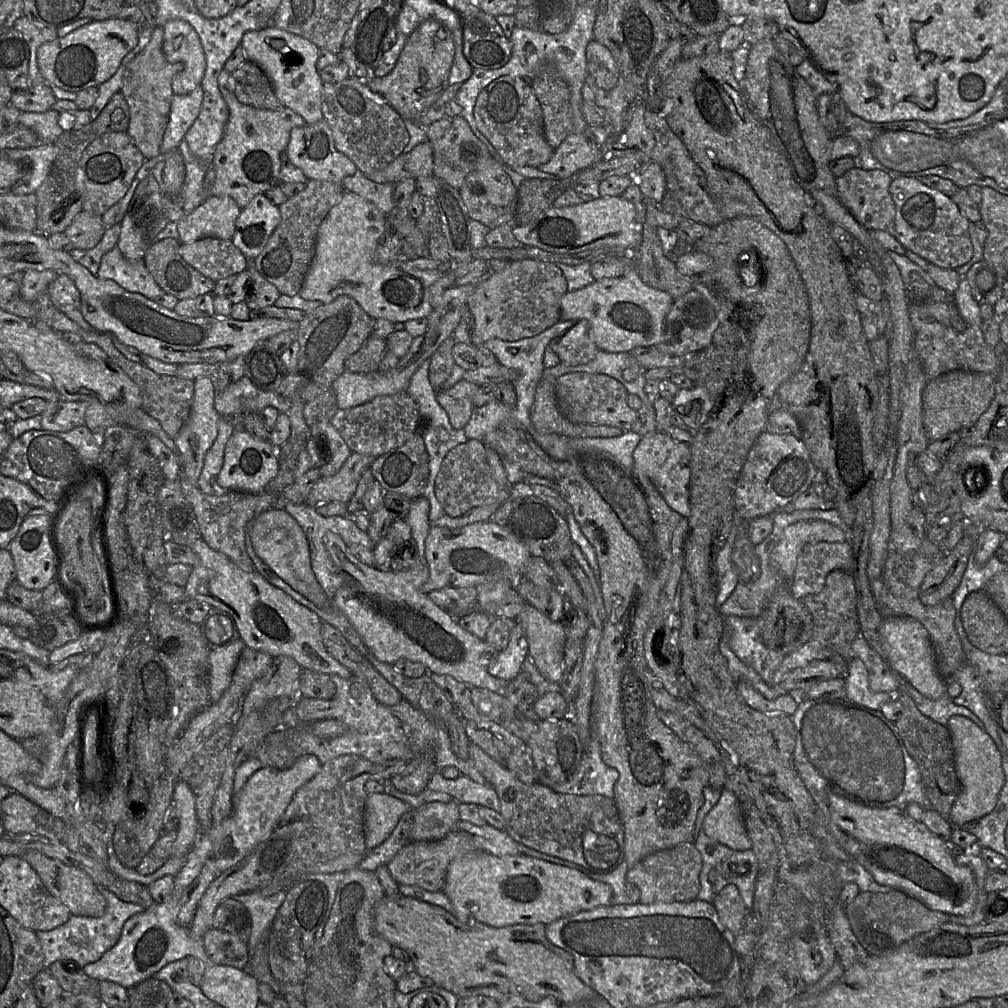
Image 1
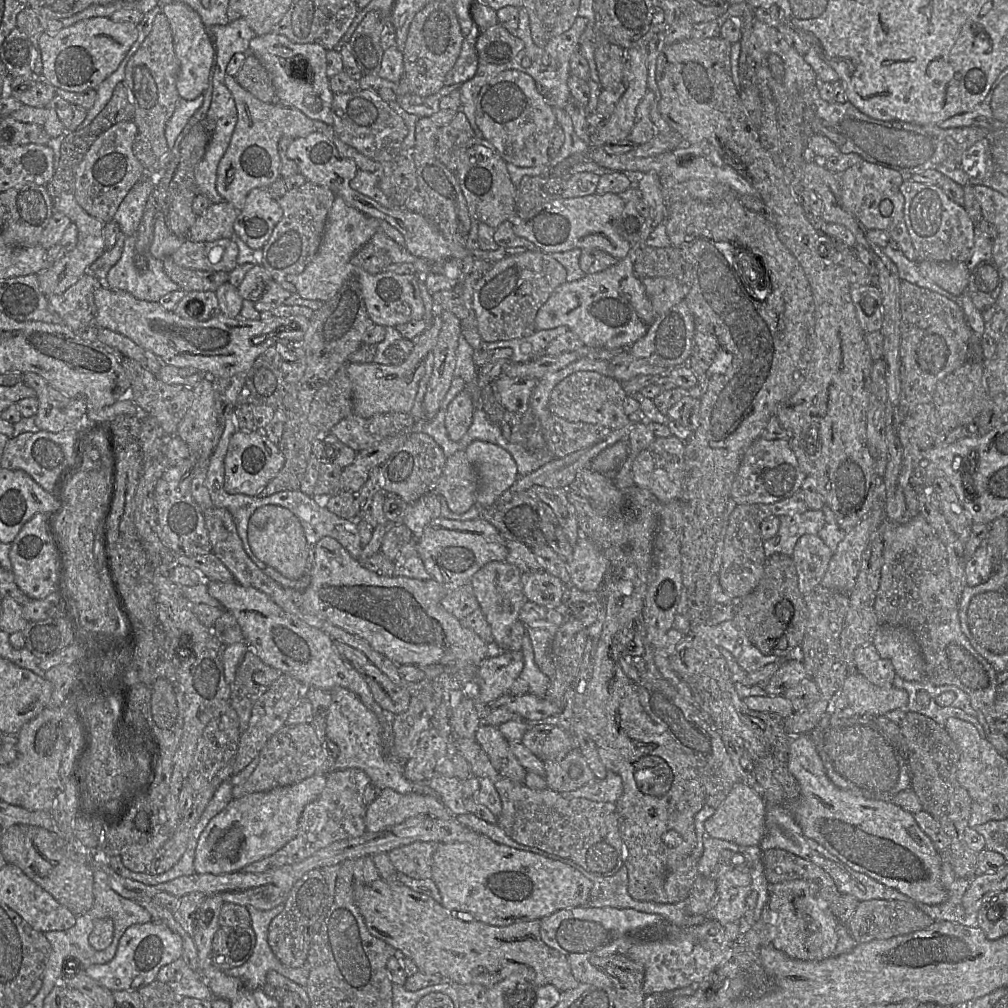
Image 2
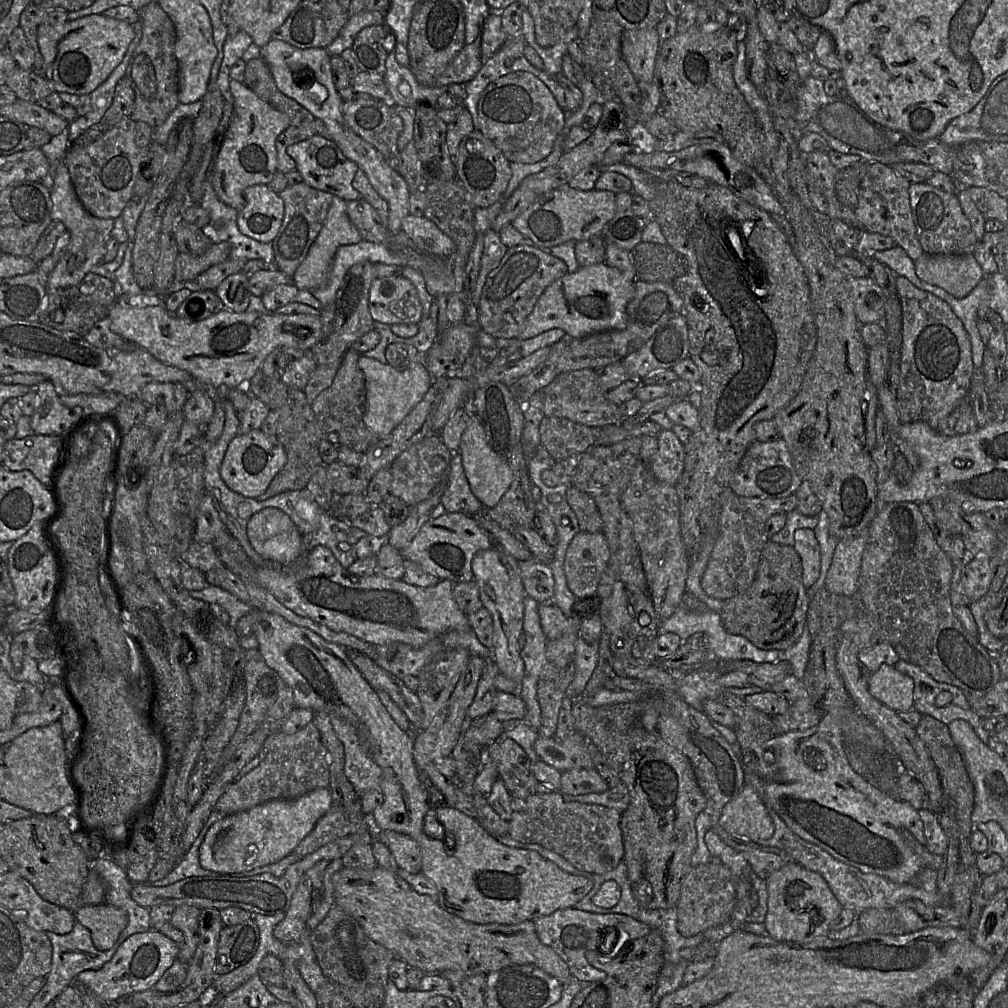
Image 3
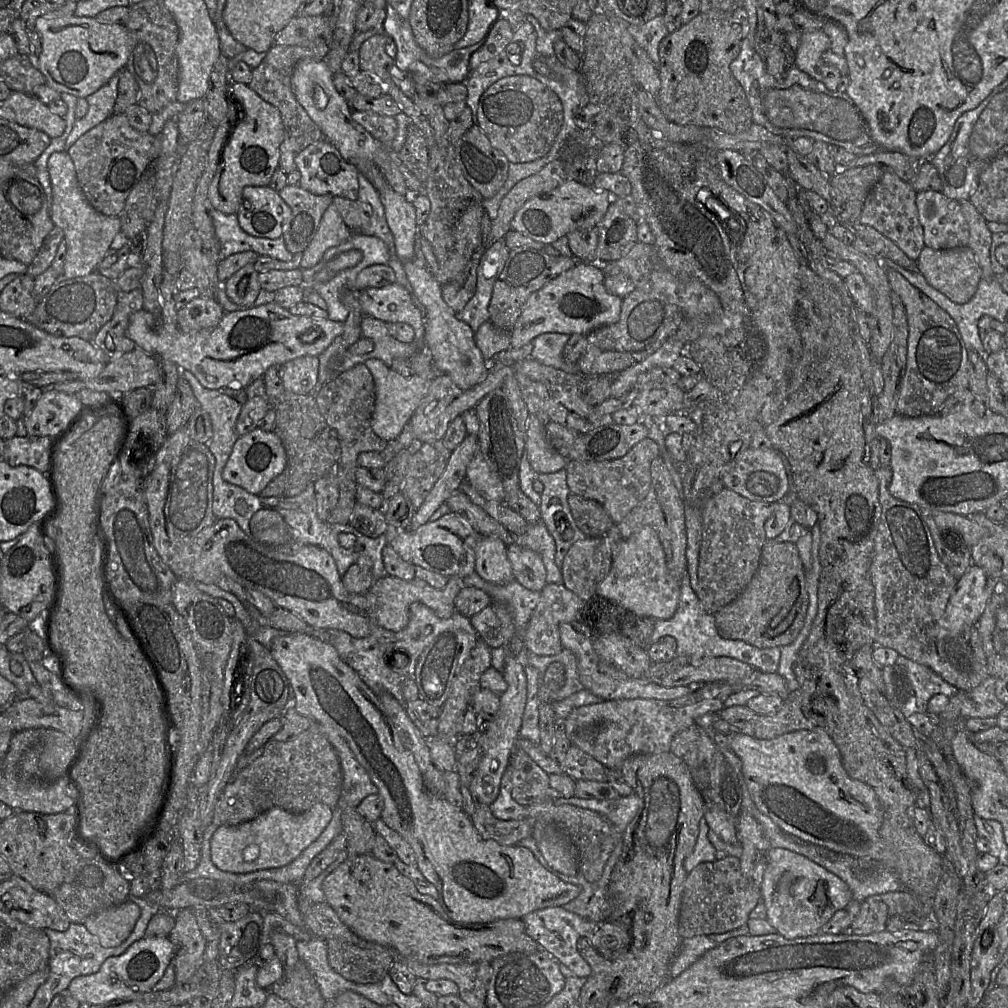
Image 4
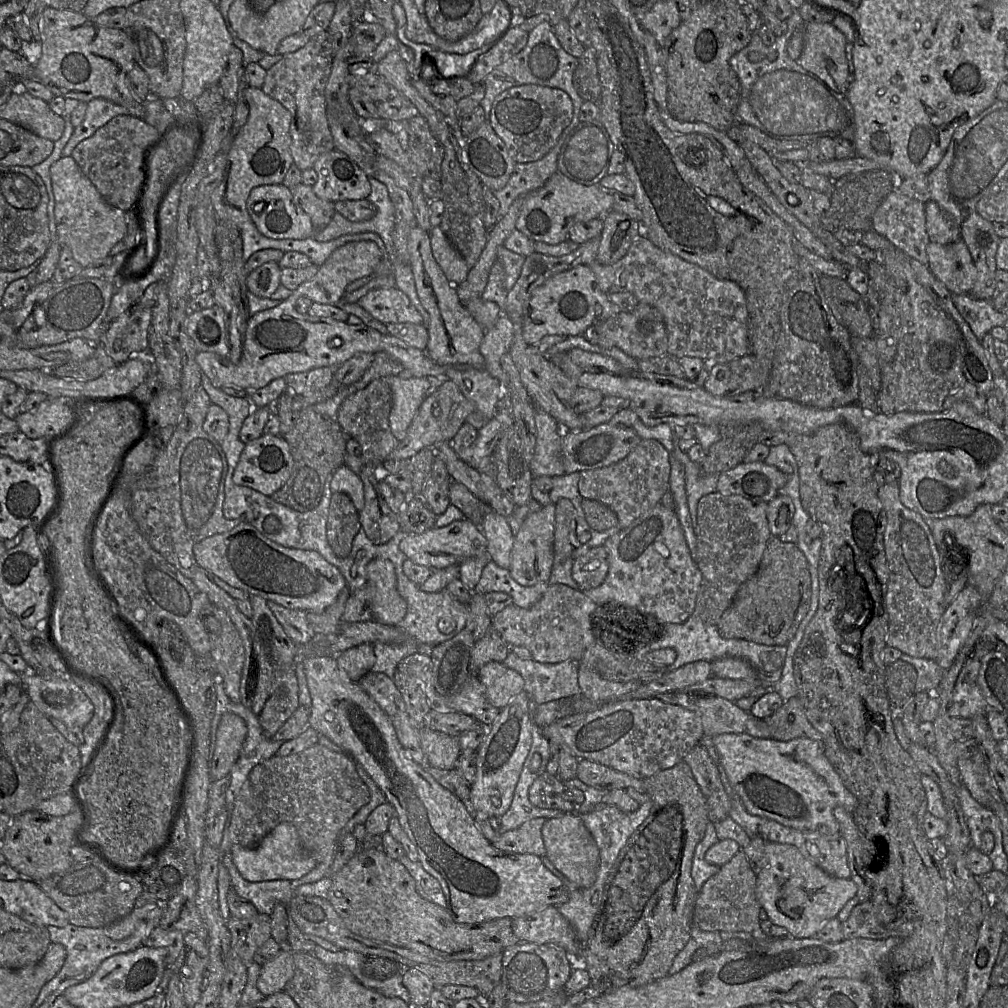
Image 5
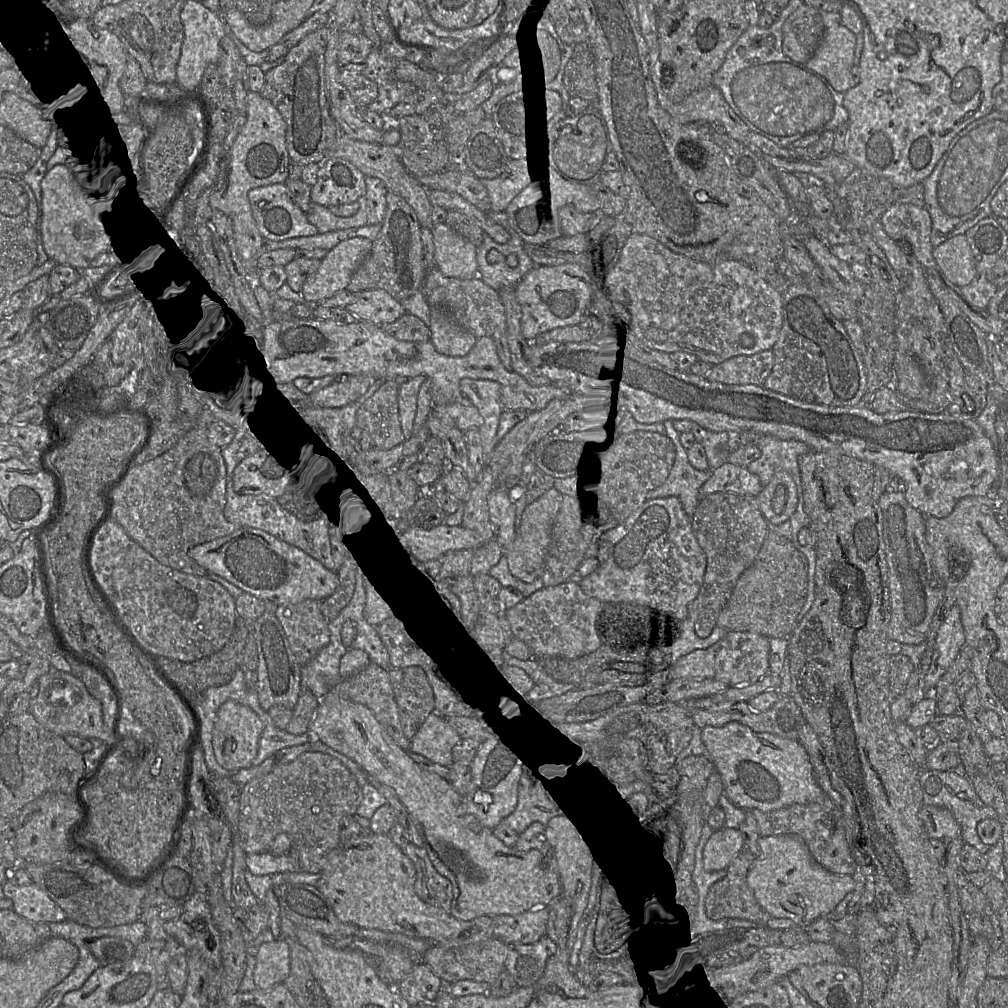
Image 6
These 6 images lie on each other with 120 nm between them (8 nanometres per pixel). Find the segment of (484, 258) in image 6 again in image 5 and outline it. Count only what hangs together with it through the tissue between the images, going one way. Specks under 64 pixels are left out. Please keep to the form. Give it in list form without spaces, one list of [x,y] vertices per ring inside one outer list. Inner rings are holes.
[[[504,245],[500,246],[497,251],[497,261],[491,267],[481,298],[497,303],[503,312],[507,292],[518,280],[525,258],[507,249]]]

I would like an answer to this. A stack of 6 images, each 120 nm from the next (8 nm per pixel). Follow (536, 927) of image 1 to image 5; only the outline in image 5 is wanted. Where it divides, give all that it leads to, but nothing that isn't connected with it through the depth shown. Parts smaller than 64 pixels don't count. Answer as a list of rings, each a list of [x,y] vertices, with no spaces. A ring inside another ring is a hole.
[[[381,848],[359,849],[338,872],[331,876],[327,900],[352,933],[406,948],[438,961],[483,960],[519,943],[512,930],[511,918],[501,918],[486,923],[455,923],[446,908],[422,898],[415,886],[415,880],[405,866],[398,860],[390,858]]]

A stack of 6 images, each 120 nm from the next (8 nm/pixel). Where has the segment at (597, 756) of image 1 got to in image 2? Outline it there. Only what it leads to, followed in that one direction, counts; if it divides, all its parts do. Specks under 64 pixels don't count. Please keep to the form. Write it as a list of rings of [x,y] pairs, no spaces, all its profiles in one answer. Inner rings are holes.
[[[608,771],[602,780],[594,779],[579,789],[560,794],[564,799],[587,799],[615,804],[623,794],[623,783],[619,775]]]

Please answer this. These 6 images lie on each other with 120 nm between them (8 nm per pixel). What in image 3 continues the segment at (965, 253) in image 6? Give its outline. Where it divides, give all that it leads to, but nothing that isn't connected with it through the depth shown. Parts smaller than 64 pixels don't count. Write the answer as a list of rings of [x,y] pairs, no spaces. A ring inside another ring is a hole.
[[[922,254],[915,262],[916,275],[955,298],[966,297],[985,276],[973,254]]]

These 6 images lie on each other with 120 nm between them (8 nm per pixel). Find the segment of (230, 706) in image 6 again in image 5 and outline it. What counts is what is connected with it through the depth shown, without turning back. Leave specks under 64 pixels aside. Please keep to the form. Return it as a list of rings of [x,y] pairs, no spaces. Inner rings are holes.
[[[225,713],[218,724],[215,749],[209,762],[212,780],[228,776],[239,758],[247,736],[247,725],[242,717]]]

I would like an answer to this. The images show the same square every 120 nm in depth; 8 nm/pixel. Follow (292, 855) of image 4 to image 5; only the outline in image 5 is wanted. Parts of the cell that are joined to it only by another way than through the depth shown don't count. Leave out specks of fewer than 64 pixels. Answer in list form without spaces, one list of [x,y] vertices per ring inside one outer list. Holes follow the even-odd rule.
[[[282,822],[277,825],[261,840],[257,848],[249,849],[239,844],[233,844],[229,853],[239,874],[250,882],[298,879],[306,875],[318,864],[303,849],[296,828],[289,822]]]

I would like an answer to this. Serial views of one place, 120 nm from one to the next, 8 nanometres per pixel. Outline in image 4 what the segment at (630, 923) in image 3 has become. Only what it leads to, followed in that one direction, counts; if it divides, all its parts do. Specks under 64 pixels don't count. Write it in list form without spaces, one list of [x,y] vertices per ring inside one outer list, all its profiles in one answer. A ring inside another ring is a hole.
[[[547,907],[528,913],[522,918],[525,932],[539,945],[542,951],[552,956],[561,965],[565,965],[570,973],[579,978],[587,978],[592,970],[589,964],[580,955],[577,944],[580,938],[587,938],[591,942],[592,935],[598,924],[582,918],[561,907]]]

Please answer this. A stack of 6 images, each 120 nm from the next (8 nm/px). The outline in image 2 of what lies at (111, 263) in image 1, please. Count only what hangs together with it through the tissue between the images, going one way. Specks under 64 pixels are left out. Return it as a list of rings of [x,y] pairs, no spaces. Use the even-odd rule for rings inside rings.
[[[127,236],[123,246],[123,252],[119,261],[109,270],[104,284],[114,290],[130,293],[139,300],[159,302],[164,295],[179,290],[180,287],[166,274],[163,262],[149,254],[148,268],[146,272],[140,272],[134,264],[136,236]]]

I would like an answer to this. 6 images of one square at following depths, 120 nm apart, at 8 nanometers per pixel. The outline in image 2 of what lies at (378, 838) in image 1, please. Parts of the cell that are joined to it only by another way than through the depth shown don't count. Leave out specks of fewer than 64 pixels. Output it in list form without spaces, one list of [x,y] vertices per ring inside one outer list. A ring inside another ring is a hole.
[[[387,788],[381,790],[380,796],[368,805],[366,829],[375,833],[385,831],[409,818],[421,815],[443,821],[456,820],[436,796],[413,791],[400,794]]]

